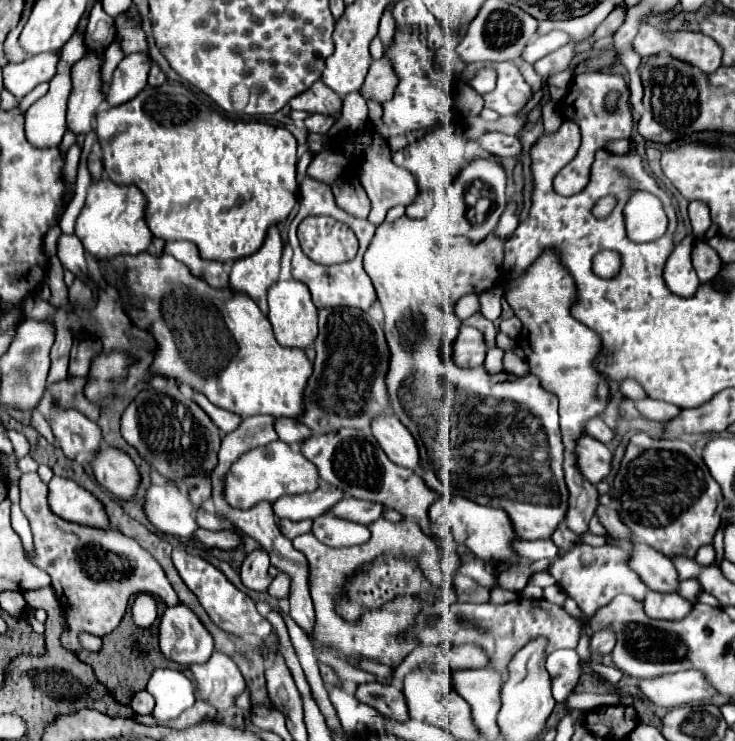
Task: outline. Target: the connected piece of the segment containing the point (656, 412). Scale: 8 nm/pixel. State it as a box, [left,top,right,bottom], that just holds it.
[636,397,680,421]

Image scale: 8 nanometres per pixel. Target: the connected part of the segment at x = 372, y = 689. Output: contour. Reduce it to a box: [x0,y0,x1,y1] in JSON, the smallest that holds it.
[356,683,408,721]

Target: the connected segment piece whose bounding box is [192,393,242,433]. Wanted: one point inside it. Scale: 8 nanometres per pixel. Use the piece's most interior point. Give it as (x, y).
(227, 421)

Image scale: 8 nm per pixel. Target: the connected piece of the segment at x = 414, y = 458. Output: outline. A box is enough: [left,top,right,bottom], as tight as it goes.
[372,415,422,473]

